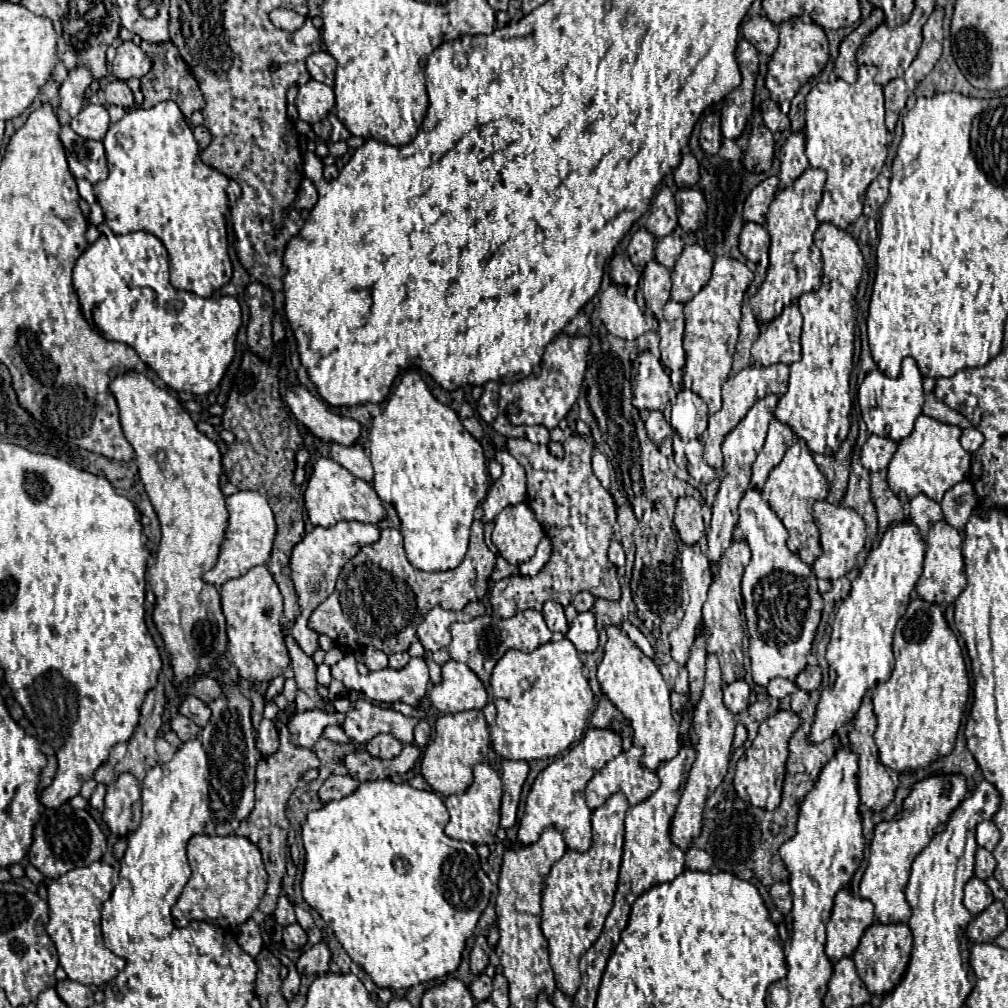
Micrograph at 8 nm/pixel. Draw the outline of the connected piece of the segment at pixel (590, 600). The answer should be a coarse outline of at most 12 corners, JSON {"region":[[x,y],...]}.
{"region":[[588,591],[574,597],[572,605],[578,613],[594,607],[594,597]]}

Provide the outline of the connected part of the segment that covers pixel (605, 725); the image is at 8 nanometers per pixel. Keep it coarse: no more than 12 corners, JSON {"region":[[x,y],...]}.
{"region":[[600,699],[590,725],[620,735],[624,751],[632,747],[628,719]]}

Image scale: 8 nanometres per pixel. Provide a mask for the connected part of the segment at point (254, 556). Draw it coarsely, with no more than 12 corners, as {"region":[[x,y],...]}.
{"region":[[260,493],[226,497],[218,563],[204,581],[222,587],[270,559],[276,523]]}

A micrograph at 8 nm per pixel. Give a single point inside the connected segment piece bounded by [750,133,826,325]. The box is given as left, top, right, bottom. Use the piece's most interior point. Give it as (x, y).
(795, 264)

